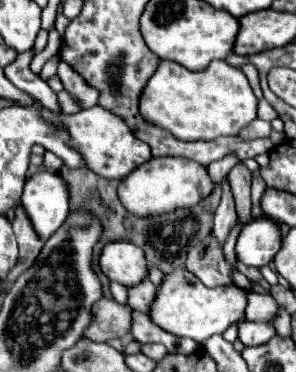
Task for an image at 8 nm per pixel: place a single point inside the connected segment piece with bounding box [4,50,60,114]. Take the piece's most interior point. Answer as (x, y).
(19, 73)

